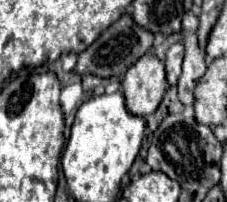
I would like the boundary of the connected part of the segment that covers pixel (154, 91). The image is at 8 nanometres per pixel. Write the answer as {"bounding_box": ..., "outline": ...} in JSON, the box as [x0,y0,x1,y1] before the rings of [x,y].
{"bounding_box":[123,53,169,117],"outline":[[[145,53],[137,59],[135,65],[129,67],[129,71],[123,77],[123,95],[127,109],[133,115],[143,117],[153,113],[163,101],[167,87],[169,83],[165,63],[153,53]]]}

